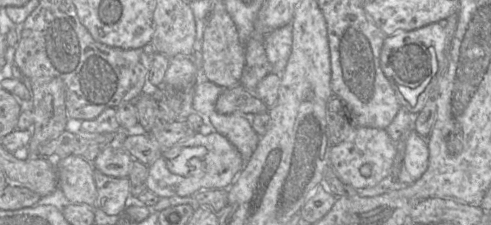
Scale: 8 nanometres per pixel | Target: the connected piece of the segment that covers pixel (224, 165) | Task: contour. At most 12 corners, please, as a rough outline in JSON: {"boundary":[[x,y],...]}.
{"boundary":[[195,133],[148,166],[160,198],[228,189],[245,164],[223,135]]}

